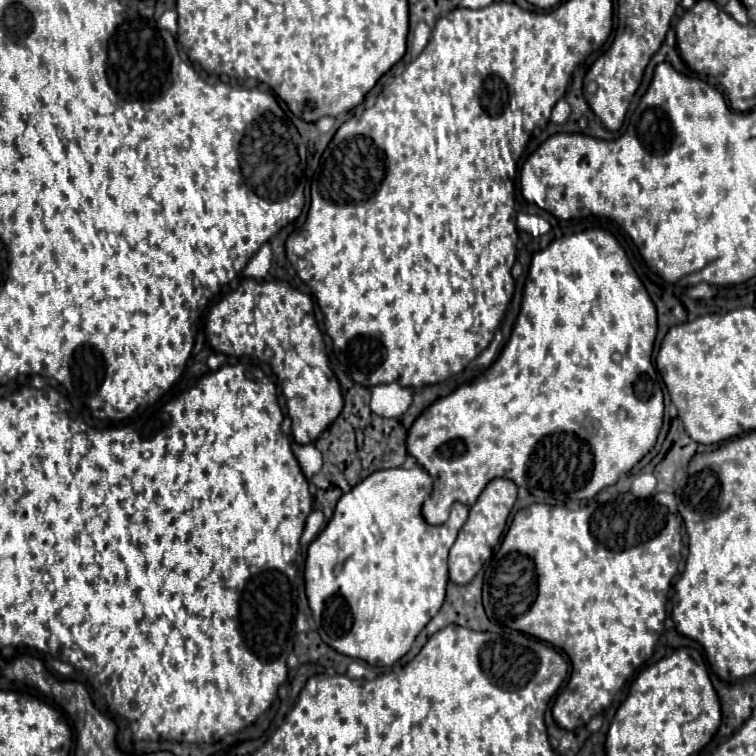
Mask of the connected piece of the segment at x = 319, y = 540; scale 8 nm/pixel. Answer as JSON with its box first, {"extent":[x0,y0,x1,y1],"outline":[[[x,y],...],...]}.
{"extent":[304,467,468,667],"outline":[[[422,467],[374,471],[340,497],[330,523],[310,543],[304,567],[306,597],[310,597],[308,605],[326,645],[368,665],[390,667],[410,651],[416,635],[442,607],[448,583],[448,551],[468,519],[468,507],[456,503],[446,523],[428,525],[420,509],[432,489],[432,481]]]}

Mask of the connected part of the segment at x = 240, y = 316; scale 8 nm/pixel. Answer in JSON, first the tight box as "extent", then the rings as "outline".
{"extent":[206,277,344,445],"outline":[[[240,277],[238,285],[210,307],[206,317],[206,339],[216,353],[228,357],[258,357],[272,367],[286,397],[296,443],[304,445],[316,441],[316,437],[340,415],[344,399],[340,383],[324,353],[322,331],[318,349],[314,301],[288,283]]]}

